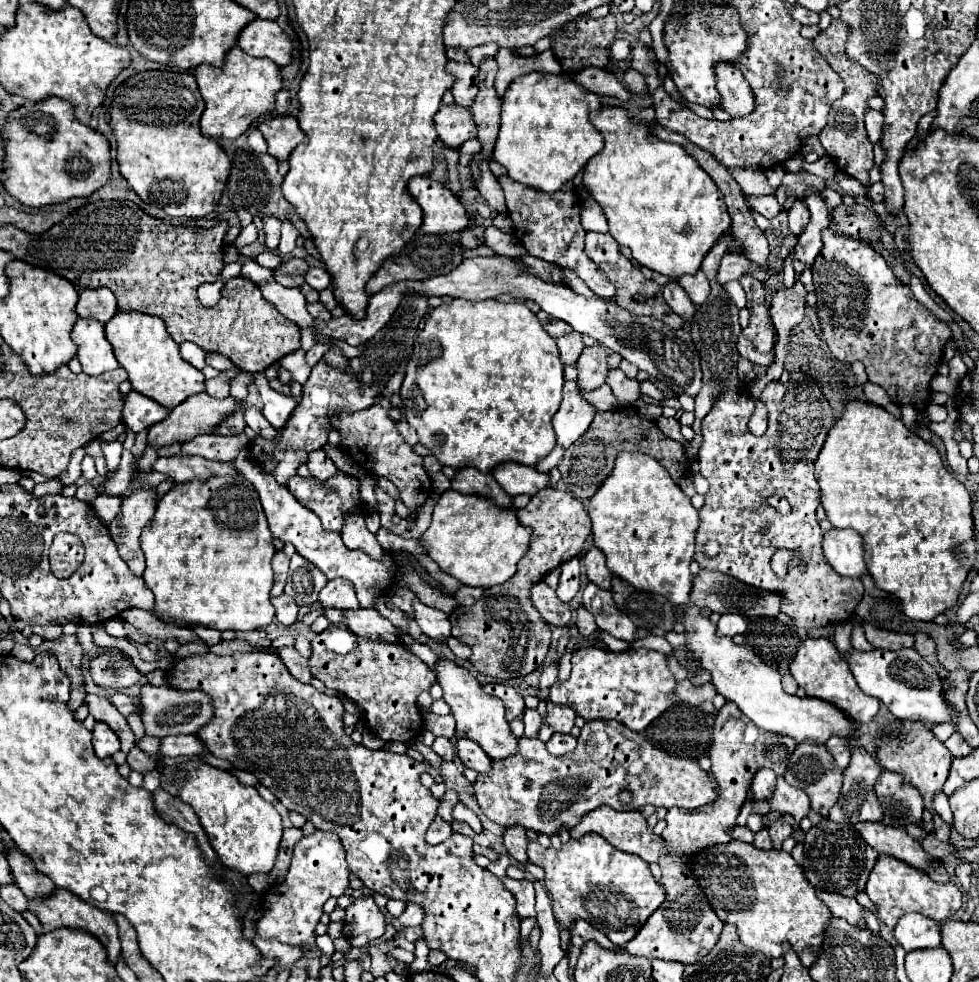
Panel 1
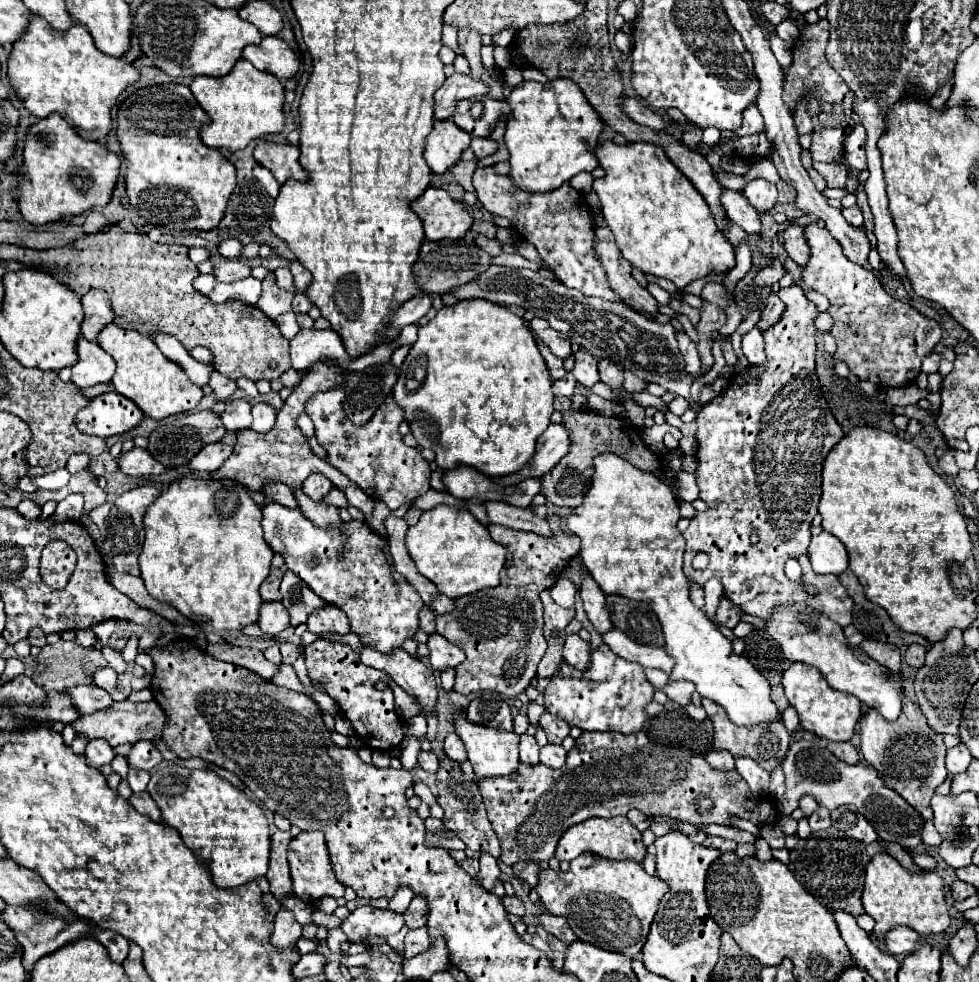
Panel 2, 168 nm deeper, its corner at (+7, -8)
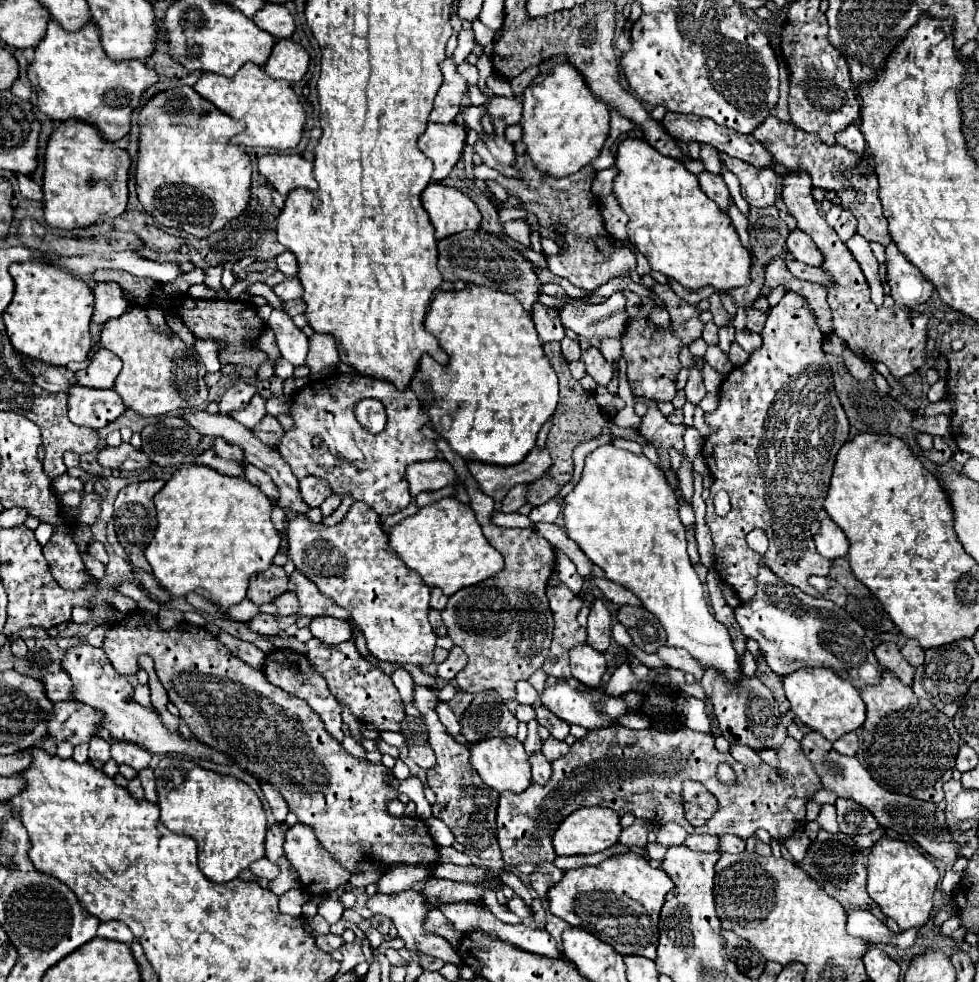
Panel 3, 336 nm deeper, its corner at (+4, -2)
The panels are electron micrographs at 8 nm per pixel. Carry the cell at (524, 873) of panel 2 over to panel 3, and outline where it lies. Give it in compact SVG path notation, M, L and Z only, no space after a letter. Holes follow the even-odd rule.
M547 864L547 866L539 866L537 872L533 872L529 878L531 878L531 888L539 894L539 898L547 900L547 890L563 878L563 870L555 868L553 864Z

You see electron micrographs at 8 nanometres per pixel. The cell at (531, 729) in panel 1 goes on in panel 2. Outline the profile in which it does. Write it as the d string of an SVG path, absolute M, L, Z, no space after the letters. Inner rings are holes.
M530 734L520 736L520 762L526 764L538 764L538 744L536 738Z

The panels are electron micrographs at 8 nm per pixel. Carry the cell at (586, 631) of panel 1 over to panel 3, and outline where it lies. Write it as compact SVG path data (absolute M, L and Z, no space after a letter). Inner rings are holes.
M587 644L575 646L571 650L571 674L583 686L597 688L597 684L601 684L601 676L605 674L605 670L607 670L605 654L599 654Z

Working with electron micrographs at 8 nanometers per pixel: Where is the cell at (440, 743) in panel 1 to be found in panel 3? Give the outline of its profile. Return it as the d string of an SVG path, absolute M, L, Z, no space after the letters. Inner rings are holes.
M409 744L409 758L425 770L435 766L435 754L431 748L427 748L427 744Z

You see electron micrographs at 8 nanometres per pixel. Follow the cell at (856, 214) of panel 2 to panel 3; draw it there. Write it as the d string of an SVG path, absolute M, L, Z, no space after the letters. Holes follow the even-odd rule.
M843 210L837 224L835 224L835 232L839 234L839 238L843 242L847 242L855 234L855 228L857 228L857 220L853 218L853 214L849 210Z

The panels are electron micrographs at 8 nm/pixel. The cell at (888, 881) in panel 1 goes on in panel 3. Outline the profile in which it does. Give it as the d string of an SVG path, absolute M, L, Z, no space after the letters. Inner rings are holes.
M883 836L871 846L867 872L867 894L887 918L893 918L901 930L925 926L933 910L933 892L939 882L939 872L929 858L903 840Z

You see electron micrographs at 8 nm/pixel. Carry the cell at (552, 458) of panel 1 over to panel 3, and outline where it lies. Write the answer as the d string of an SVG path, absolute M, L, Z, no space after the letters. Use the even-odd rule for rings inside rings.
M517 484L515 488L509 490L505 500L501 502L501 512L517 512L525 504L525 494L527 494L527 484Z

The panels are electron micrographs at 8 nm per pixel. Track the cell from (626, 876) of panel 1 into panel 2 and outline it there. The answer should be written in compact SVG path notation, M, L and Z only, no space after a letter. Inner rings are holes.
M580 854L570 862L568 872L540 870L536 892L546 912L566 918L580 940L628 958L638 958L660 900L668 892L668 884L656 876L648 876L638 862L616 862L598 858L598 854Z

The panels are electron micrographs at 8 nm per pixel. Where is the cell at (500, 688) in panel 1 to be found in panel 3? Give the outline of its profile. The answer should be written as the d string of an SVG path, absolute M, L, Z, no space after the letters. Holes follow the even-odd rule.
M497 692L475 694L473 702L461 716L461 734L467 746L487 738L517 736L517 718L509 712L507 704Z

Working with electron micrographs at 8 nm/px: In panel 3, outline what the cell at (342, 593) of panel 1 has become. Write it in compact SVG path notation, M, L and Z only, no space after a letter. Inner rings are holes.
M319 616L311 622L311 632L317 640L321 640L325 646L337 646L345 640L351 640L351 626L347 622L341 622L337 618Z

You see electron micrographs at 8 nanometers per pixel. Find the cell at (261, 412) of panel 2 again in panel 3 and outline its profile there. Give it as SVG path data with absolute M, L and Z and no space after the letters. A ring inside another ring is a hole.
M255 394L253 400L249 400L249 404L247 404L245 408L241 408L241 410L237 410L237 412L231 412L229 416L233 416L233 418L235 418L237 422L241 422L245 428L253 428L265 414L267 414L267 412L265 412L265 400L263 400L259 394Z

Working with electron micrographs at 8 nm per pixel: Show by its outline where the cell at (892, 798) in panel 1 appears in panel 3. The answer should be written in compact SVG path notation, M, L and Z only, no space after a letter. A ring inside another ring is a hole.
M809 732L803 736L801 740L801 748L805 752L805 756L811 760L813 768L817 770L817 774L821 776L821 782L825 788L835 790L841 798L853 798L855 802L863 804L883 828L891 828L897 834L909 836L913 840L917 840L917 844L931 854L933 858L939 858L947 864L947 870L953 868L955 860L961 856L961 846L953 840L949 826L945 822L945 812L933 804L933 802L923 802L911 796L899 796L899 794L891 794L887 790L883 790L873 778L871 774L859 764L857 758L849 758L839 754L833 748L833 742L825 740L821 734L817 732Z

